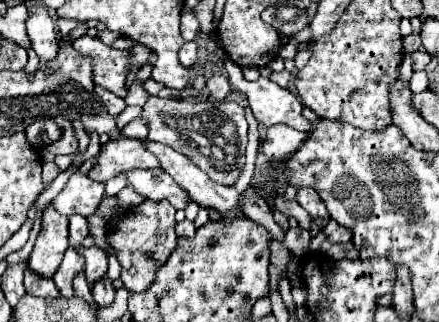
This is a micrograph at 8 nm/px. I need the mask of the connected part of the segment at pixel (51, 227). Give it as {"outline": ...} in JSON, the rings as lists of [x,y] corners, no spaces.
{"outline":[[[50,204],[42,216],[42,228],[36,238],[34,250],[28,258],[28,266],[42,274],[52,276],[62,262],[62,256],[68,248],[68,216],[62,216]]]}

